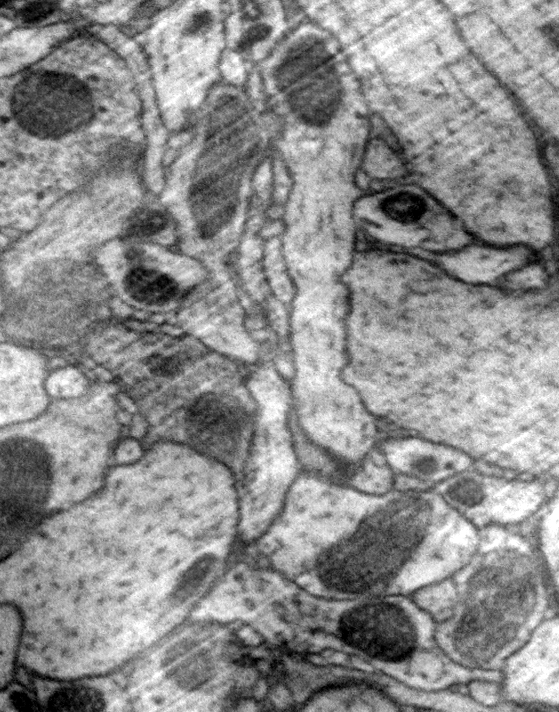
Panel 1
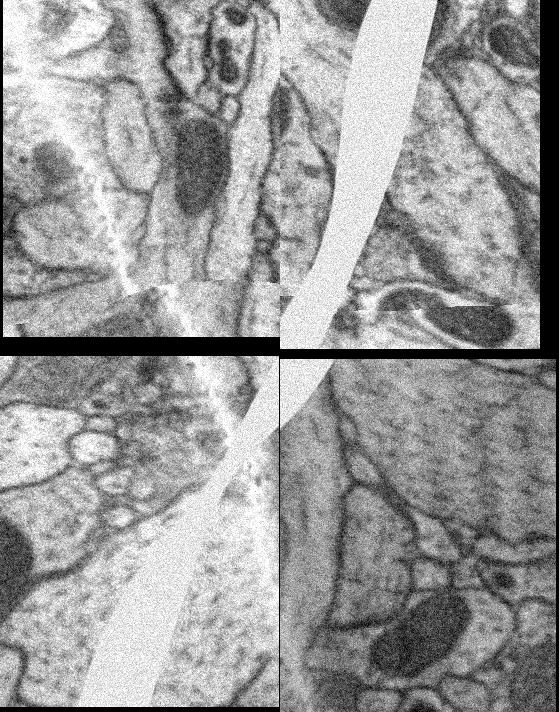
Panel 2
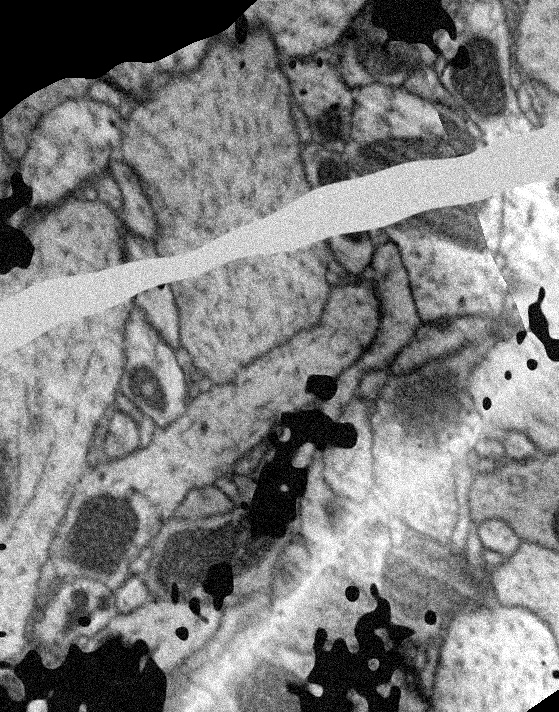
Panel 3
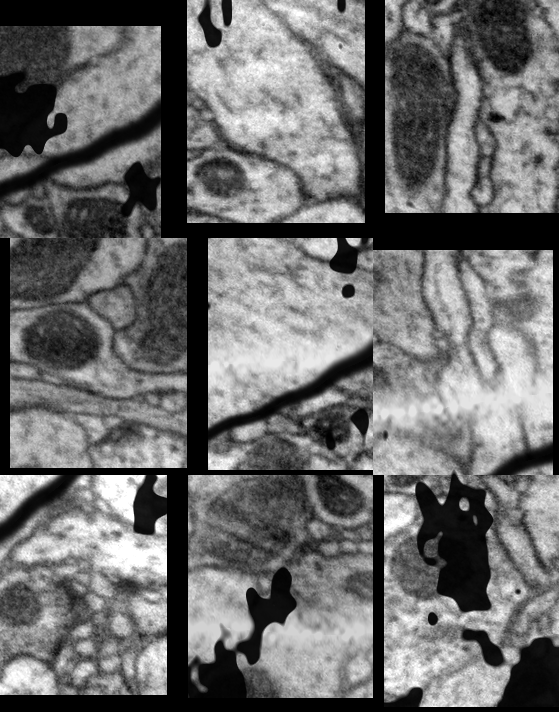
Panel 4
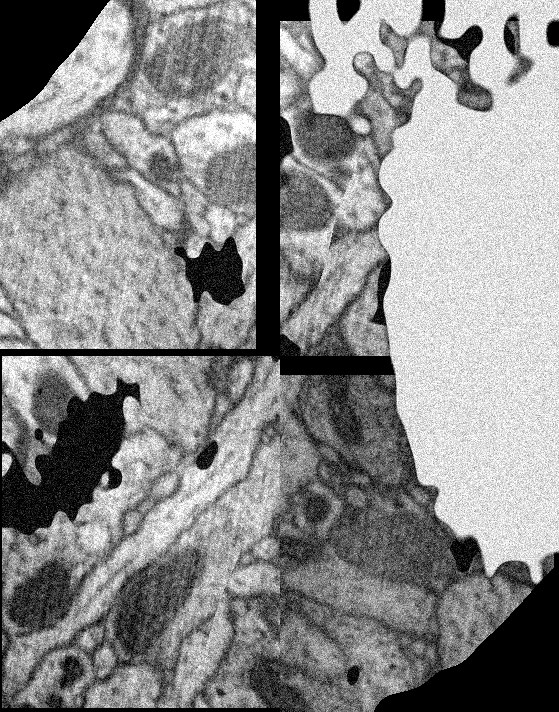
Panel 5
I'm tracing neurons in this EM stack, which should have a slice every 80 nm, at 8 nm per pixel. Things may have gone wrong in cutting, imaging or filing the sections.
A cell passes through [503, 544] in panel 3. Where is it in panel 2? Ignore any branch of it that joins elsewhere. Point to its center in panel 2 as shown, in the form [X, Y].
[92, 447]

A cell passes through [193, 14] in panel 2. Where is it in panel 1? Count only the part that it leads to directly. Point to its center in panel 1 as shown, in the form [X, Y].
[184, 45]

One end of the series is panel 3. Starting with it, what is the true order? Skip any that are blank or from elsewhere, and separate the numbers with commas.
3, 1, 4, 5, 2

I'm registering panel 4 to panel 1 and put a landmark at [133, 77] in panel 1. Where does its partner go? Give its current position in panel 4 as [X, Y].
[507, 536]

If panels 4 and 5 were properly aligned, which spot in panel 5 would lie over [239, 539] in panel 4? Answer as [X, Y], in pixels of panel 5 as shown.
[422, 545]

